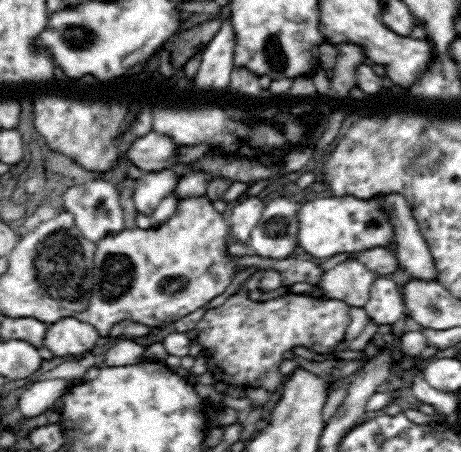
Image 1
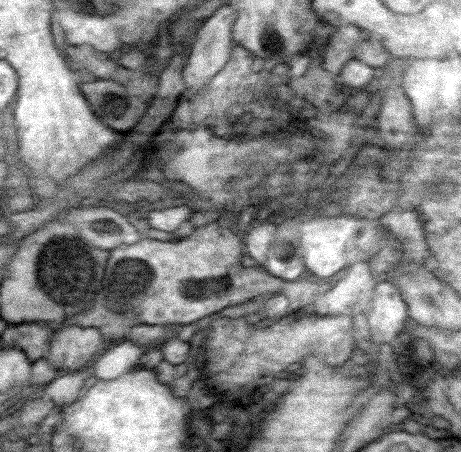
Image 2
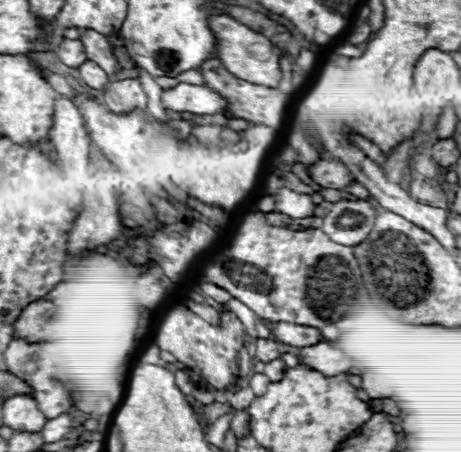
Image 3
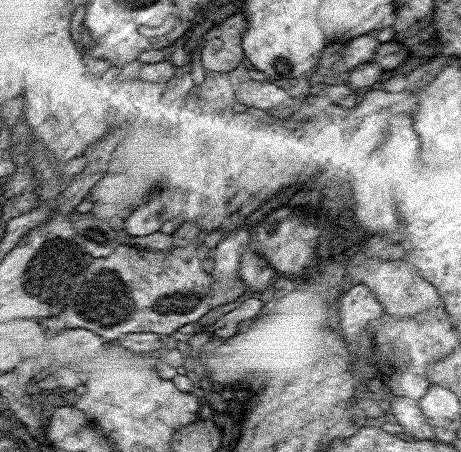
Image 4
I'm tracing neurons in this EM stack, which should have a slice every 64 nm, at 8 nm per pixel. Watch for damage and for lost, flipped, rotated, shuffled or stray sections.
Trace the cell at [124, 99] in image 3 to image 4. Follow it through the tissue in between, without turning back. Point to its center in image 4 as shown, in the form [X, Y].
[343, 97]

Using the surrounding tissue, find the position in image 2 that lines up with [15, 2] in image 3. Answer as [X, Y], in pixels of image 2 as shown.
[435, 10]

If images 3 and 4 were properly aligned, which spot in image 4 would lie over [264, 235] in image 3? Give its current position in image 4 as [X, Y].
[165, 260]

